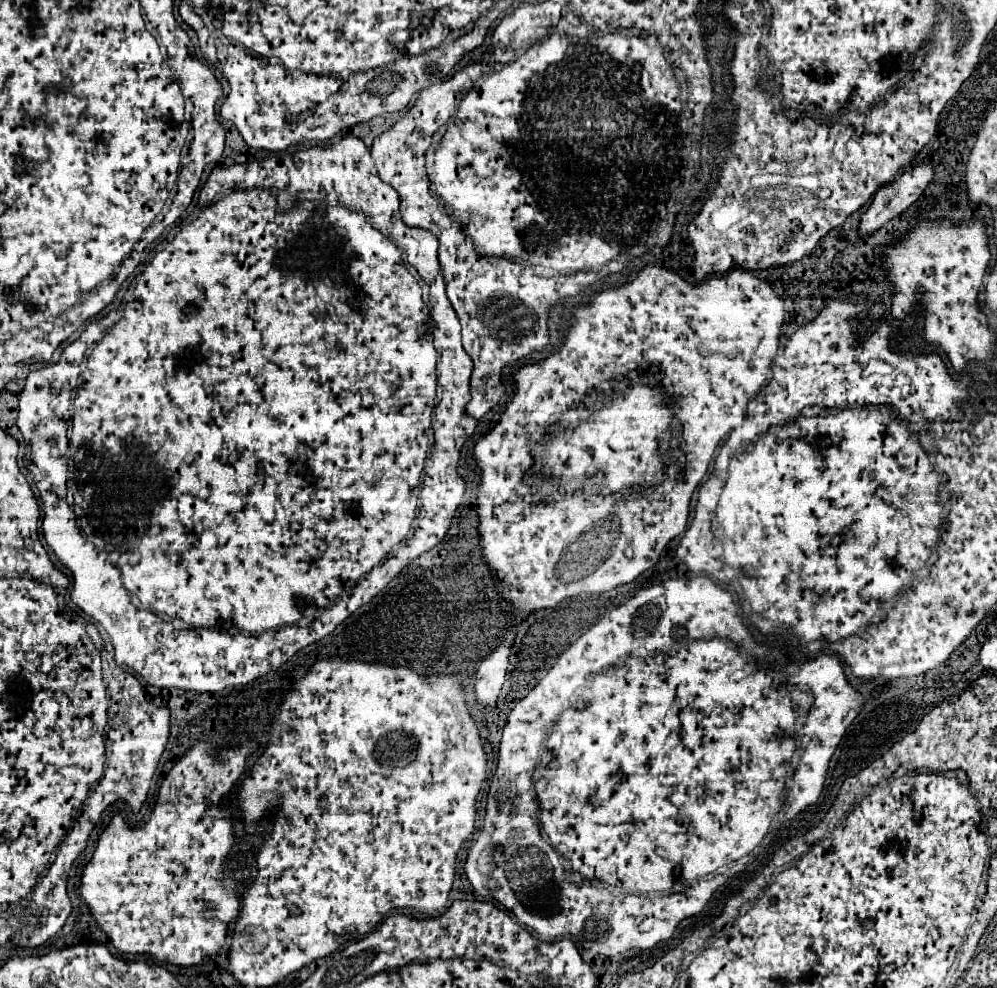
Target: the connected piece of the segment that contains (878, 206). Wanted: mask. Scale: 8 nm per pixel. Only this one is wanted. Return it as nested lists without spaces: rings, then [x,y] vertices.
[[[923,162],[899,174],[887,186],[881,186],[875,192],[869,210],[863,214],[859,232],[871,234],[881,226],[885,226],[891,218],[899,216],[923,194],[923,190],[929,186],[931,180],[933,180],[933,166],[929,162]]]

